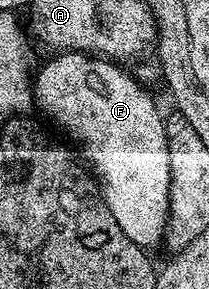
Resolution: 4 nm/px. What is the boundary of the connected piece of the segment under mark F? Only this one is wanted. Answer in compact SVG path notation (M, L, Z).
M83 51L61 52L41 67L40 74L35 74L34 101L69 137L69 142L80 144L79 152L82 157L84 152L83 160L90 166L99 184L106 207L110 207L110 215L114 215L118 227L126 231L126 239L141 247L159 246L164 228L168 225L170 199L170 155L164 130L165 118L160 117L151 95L122 69L115 60L100 55L89 55Z

